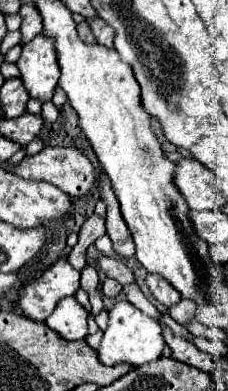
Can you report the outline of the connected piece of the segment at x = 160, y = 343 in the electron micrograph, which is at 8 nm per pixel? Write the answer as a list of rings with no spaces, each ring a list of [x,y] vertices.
[[[117,301],[109,309],[109,327],[103,335],[99,349],[97,349],[97,353],[105,365],[117,365],[123,361],[123,363],[129,363],[133,367],[139,367],[139,365],[145,365],[145,363],[159,359],[163,349],[165,349],[163,329],[153,317],[145,315],[141,309],[137,309],[129,301]]]

